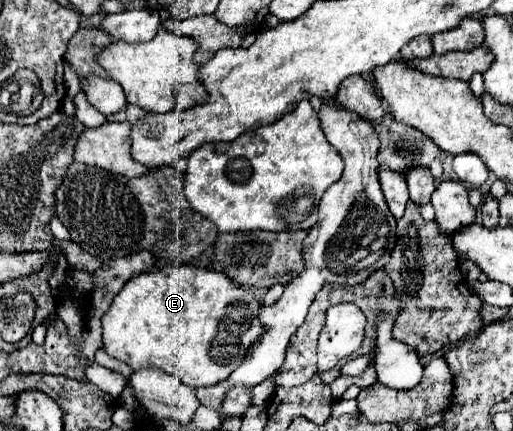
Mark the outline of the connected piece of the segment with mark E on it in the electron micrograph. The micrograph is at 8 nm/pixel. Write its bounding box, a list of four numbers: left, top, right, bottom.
[103,265,263,389]

